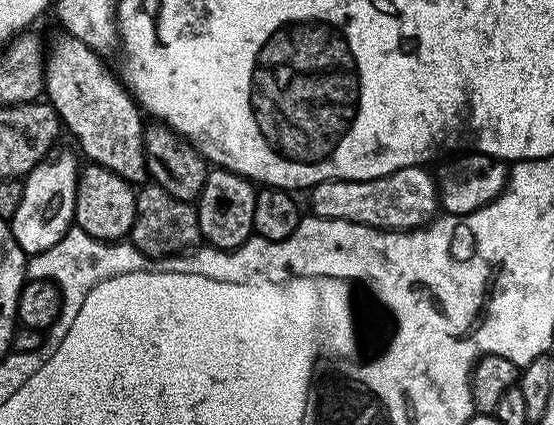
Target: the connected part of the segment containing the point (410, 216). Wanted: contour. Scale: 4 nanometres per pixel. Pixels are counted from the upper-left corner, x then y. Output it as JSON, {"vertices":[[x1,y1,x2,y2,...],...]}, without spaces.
{"vertices":[[425,167,396,170,375,180,325,180,309,189,309,211,325,220,347,220,369,228,408,232,421,228,440,212,438,185]]}

